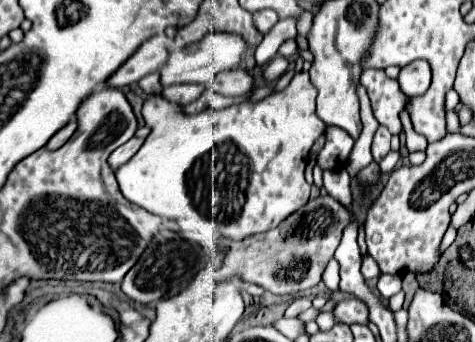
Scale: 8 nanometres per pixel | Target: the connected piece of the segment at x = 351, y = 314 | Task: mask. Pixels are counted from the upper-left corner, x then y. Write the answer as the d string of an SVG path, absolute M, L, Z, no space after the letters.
M346 297L342 301L336 303L336 307L332 309L332 315L338 323L344 325L354 325L354 323L368 323L368 309L362 301L354 299L354 297Z

